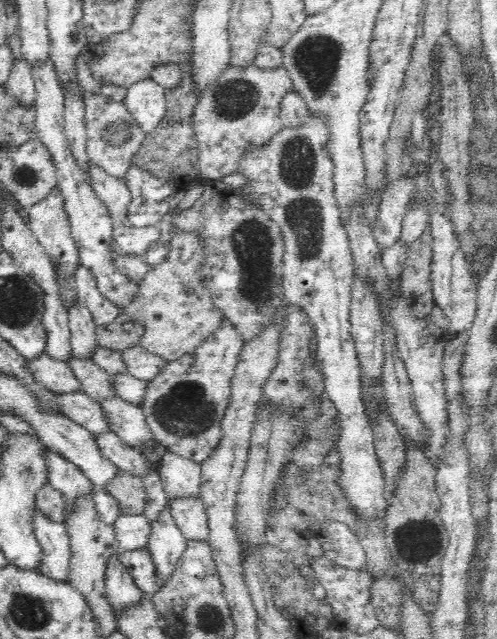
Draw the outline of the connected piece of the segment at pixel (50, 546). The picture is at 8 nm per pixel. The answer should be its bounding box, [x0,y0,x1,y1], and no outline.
[33,507,72,581]

